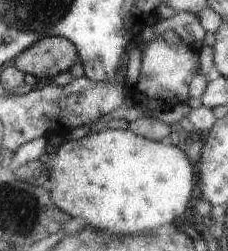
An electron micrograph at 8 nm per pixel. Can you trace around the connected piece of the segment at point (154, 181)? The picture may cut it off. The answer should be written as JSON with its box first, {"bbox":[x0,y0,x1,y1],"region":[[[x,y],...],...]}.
{"bbox":[46,126,195,234],"region":[[[107,126],[100,132],[87,133],[82,138],[77,140],[66,140],[57,146],[55,152],[50,156],[49,161],[46,163],[49,170],[49,182],[47,182],[49,198],[51,202],[65,214],[69,214],[71,218],[83,218],[89,226],[97,228],[97,230],[103,230],[107,234],[135,234],[135,232],[151,232],[153,228],[161,226],[161,224],[169,224],[173,222],[175,218],[179,218],[183,214],[183,210],[187,208],[187,202],[191,198],[191,188],[194,184],[195,171],[192,164],[187,160],[185,153],[176,146],[165,144],[161,141],[152,141],[142,136],[133,134],[127,129],[108,129]]]}

